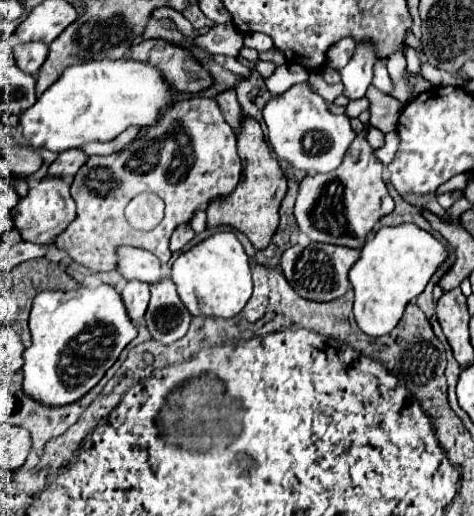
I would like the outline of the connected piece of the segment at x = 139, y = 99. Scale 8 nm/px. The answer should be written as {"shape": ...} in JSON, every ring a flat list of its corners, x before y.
{"shape":[[131,59,89,61,67,67,57,83,21,113,19,131,29,147,61,153,89,141,115,139,129,125,147,127,155,123,157,115,173,103,171,95,173,91,167,89,161,71,151,65]]}

